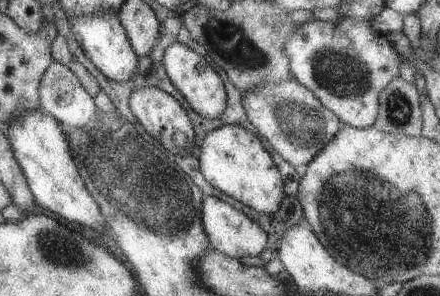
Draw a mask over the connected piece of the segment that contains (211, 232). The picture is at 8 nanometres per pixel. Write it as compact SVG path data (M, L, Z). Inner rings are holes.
M201 197L200 221L202 221L202 231L208 237L209 248L222 253L222 255L237 260L240 257L246 257L246 255L259 256L269 246L266 233L262 231L256 221L248 219L240 210L216 199L216 197Z

